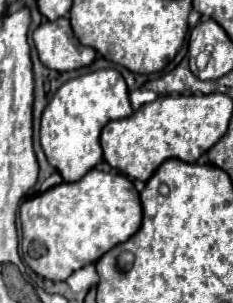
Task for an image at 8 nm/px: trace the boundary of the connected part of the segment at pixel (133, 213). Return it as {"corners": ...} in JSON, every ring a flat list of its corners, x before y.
{"corners":[[90,170,78,182,62,182,20,206,22,260,38,276,60,282,74,270,96,262,120,242,126,242,142,222,140,194,132,180,114,172]]}

